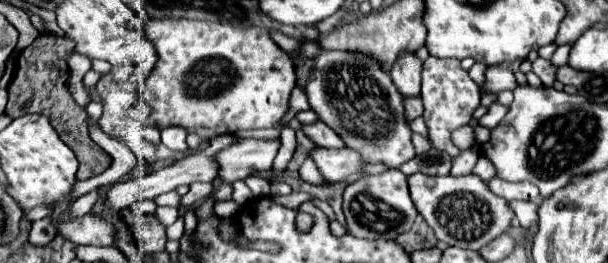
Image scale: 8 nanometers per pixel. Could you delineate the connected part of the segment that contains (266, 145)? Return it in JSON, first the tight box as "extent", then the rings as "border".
{"extent":[215,140,279,182],"border":[[[237,140],[231,148],[223,148],[223,152],[215,156],[215,160],[219,160],[219,178],[225,182],[235,182],[253,172],[269,170],[279,146],[279,140]]]}

